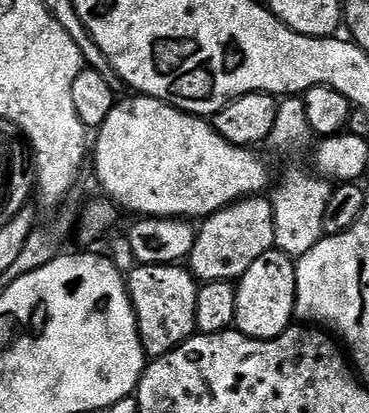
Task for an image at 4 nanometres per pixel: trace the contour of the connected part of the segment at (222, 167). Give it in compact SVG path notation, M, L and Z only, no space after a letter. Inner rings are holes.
M147 95L130 98L134 99L119 98L115 102L112 113L96 129L98 136L92 139L92 163L94 159L94 175L102 186L101 194L123 212L131 211L134 217L201 221L229 203L261 196L265 192L262 190L271 186L270 171L257 155L259 152L224 141L213 122Z

